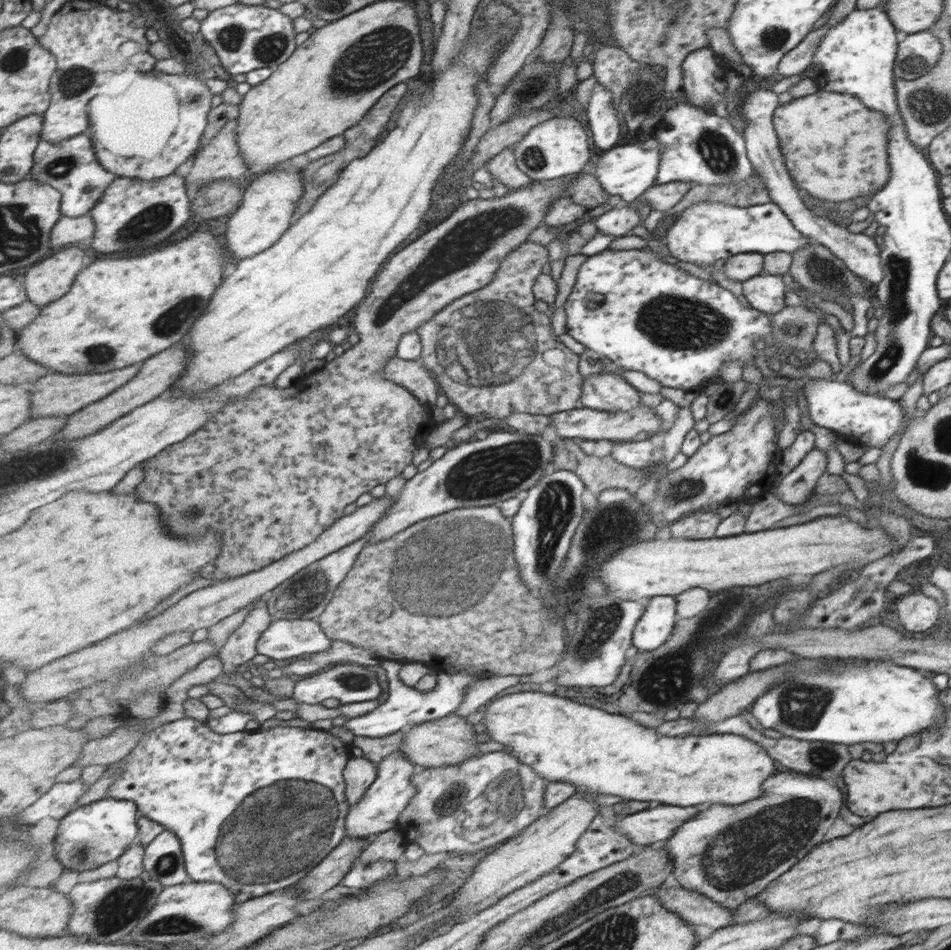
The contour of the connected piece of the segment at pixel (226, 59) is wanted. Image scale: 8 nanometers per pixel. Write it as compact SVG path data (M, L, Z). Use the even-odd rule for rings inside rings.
M233 4L227 8L215 10L202 20L200 34L214 48L222 66L231 74L249 74L260 68L276 69L295 51L295 28L293 19L285 16L281 10L267 8L265 5L247 6Z

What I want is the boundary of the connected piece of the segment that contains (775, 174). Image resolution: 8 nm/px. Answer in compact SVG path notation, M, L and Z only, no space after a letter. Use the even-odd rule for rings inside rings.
M755 90L742 98L739 116L744 118L743 136L748 147L748 157L756 174L763 177L764 188L768 189L771 202L778 205L787 215L788 220L796 226L797 232L808 236L817 245L824 246L836 256L855 276L877 285L883 278L880 265L880 252L873 241L873 236L867 234L851 234L847 232L843 223L832 223L816 212L808 209L802 202L800 191L795 187L793 180L785 170L782 153L778 148L778 140L771 122L772 112L781 100L781 96L770 90Z

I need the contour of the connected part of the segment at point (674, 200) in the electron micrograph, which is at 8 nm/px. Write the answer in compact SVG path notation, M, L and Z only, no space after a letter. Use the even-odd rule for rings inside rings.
M679 181L664 185L651 185L637 199L642 200L650 210L663 212L677 206L691 187L691 183Z

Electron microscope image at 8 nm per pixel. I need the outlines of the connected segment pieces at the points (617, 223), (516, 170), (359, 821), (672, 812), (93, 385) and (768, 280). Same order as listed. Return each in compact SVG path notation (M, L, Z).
M618 203L596 214L597 230L611 236L625 236L639 223L639 215L631 204Z
M515 146L507 147L487 164L491 176L507 186L509 190L529 187L534 183L533 179L519 168L514 149Z
M396 750L378 764L377 780L359 804L352 805L347 817L347 833L352 837L377 836L398 826L401 813L412 802L418 788L412 778L419 768L403 751Z
M654 804L621 817L619 829L635 846L658 844L671 836L680 824L695 816L699 810L705 809L705 806Z
M134 364L131 367L117 369L105 374L83 374L83 376L67 376L67 374L48 374L39 379L33 386L33 410L31 419L56 416L67 417L75 415L86 406L103 400L106 396L125 386L133 380L142 369L143 364Z
M780 275L752 276L741 283L743 298L752 307L763 313L776 313L784 307L784 292L787 290Z

